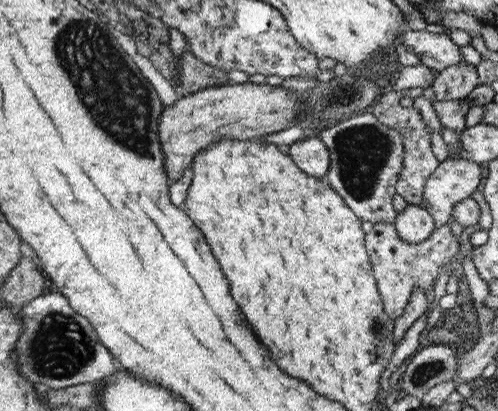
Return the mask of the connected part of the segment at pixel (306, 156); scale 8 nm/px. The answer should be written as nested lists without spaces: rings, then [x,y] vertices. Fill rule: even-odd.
[[[315,134],[291,144],[288,155],[300,170],[314,178],[321,179],[331,167],[330,152]]]

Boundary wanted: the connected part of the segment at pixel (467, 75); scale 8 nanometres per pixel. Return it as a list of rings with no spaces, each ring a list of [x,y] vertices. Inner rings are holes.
[[[454,64],[438,71],[432,83],[436,100],[464,99],[479,85],[476,67],[472,64]]]

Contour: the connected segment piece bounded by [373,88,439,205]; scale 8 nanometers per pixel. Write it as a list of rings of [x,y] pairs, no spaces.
[[[410,88],[410,90],[392,90],[380,96],[380,100],[374,105],[374,116],[392,129],[398,129],[398,133],[404,137],[404,167],[399,180],[395,185],[397,194],[408,204],[422,205],[425,202],[424,190],[430,176],[437,170],[439,161],[434,157],[432,145],[430,145],[430,131],[426,129],[427,124],[422,120],[420,109],[416,107],[404,108],[400,104],[403,96],[412,98],[420,97],[422,88]]]

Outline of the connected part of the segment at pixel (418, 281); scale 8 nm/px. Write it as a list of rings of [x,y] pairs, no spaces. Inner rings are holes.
[[[380,222],[365,234],[365,245],[370,262],[373,264],[372,274],[376,279],[385,312],[394,321],[404,314],[416,288],[420,286],[419,290],[425,296],[426,292],[435,286],[442,268],[448,262],[455,261],[456,256],[460,254],[460,240],[452,234],[449,223],[435,228],[431,236],[417,245],[403,242],[395,226],[389,225],[388,222]]]

